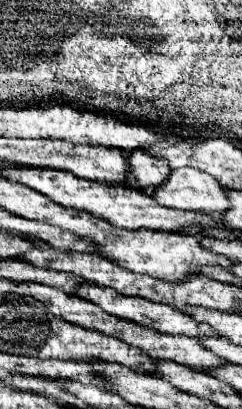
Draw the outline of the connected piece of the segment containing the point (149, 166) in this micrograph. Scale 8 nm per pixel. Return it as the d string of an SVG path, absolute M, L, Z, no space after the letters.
M143 149L133 151L129 155L127 163L131 167L131 183L129 185L139 187L139 189L159 187L159 185L163 185L167 181L169 173L171 173L171 167L167 165L165 159L153 157Z

